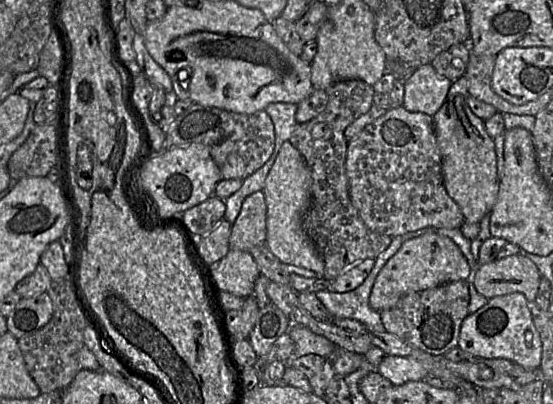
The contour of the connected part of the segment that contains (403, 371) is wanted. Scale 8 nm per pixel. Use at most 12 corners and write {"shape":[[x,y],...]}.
{"shape":[[384,356],[374,370],[394,386],[423,380],[427,369],[409,356]]}

